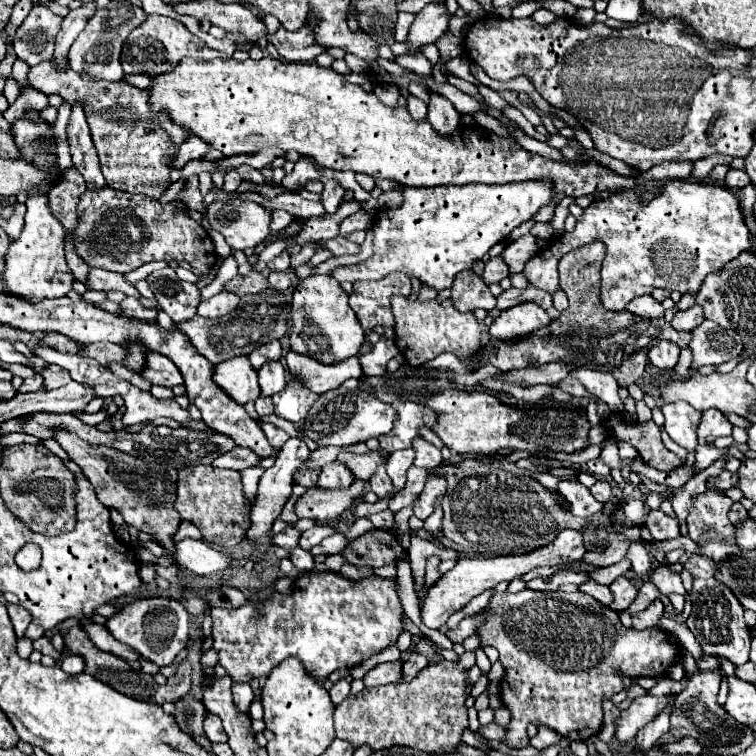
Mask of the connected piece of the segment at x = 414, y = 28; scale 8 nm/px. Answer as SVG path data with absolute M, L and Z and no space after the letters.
M425 6L409 28L409 36L405 40L407 54L419 54L423 46L433 44L447 30L447 8L445 6Z

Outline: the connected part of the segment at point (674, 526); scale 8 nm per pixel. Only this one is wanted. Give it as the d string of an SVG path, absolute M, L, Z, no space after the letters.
M649 510L645 518L645 528L653 534L655 540L671 540L679 536L679 522L661 510Z

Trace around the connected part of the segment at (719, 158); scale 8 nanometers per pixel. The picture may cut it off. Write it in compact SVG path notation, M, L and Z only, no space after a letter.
M714 154L711 157L705 158L705 160L695 162L695 164L693 164L693 172L691 172L691 176L703 180L705 176L709 176L709 172L711 172L717 164L729 164L732 160L733 158L730 156Z

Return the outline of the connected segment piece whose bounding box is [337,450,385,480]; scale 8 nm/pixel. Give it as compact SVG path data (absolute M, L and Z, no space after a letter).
M375 450L369 452L369 454L365 454L365 456L359 456L359 454L353 454L353 452L341 452L337 456L337 462L345 464L351 470L351 474L355 476L355 480L367 480L367 478L371 478L371 474L375 472L375 466L385 464L385 460L381 458L381 454L375 452Z

